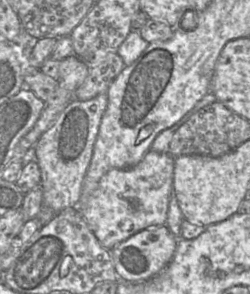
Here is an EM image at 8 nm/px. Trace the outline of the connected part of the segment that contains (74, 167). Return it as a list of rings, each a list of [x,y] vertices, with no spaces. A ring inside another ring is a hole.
[[[101,93],[85,101],[73,100],[34,145],[36,161],[41,171],[43,203],[56,213],[68,207],[74,208],[80,201],[83,179],[90,164],[100,122],[107,105],[107,93]]]

